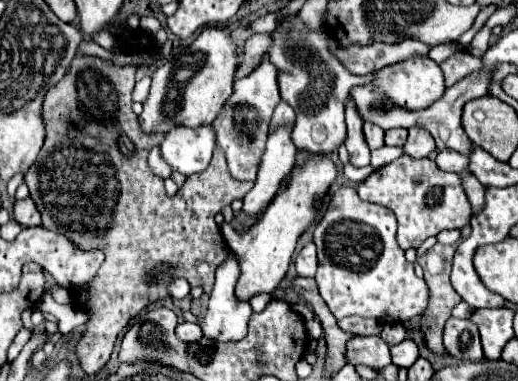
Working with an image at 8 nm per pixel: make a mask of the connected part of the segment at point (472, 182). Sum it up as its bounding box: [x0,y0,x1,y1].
[461,171,485,215]

